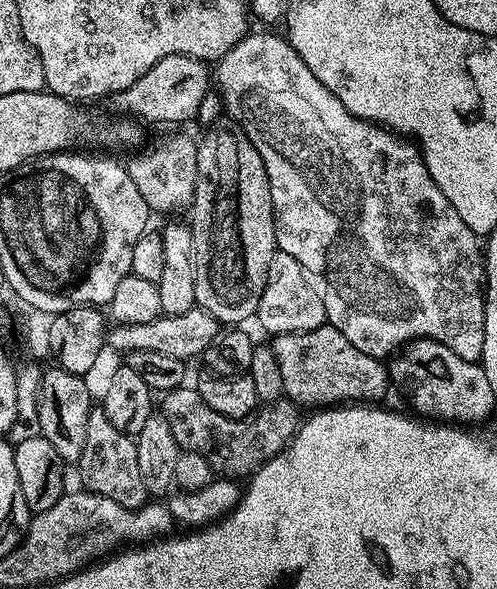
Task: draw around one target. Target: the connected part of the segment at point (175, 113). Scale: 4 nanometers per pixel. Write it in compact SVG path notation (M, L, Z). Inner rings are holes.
M168 55L152 66L147 74L138 78L128 90L109 97L115 113L131 116L141 121L178 124L192 122L198 115L200 104L210 91L210 70L207 63L188 55Z

